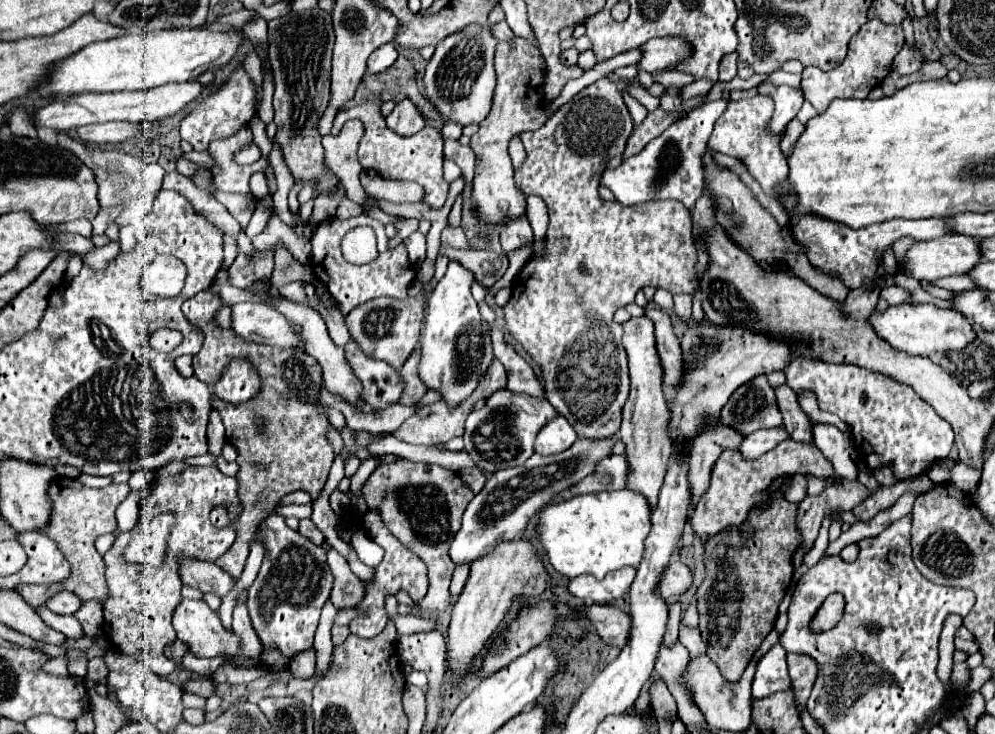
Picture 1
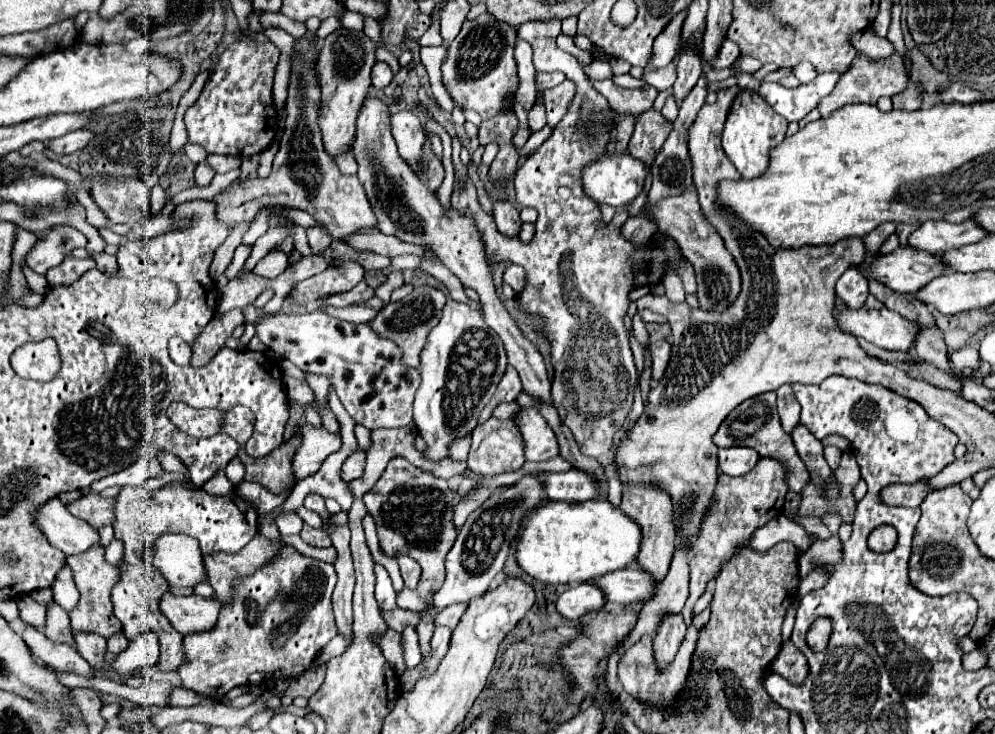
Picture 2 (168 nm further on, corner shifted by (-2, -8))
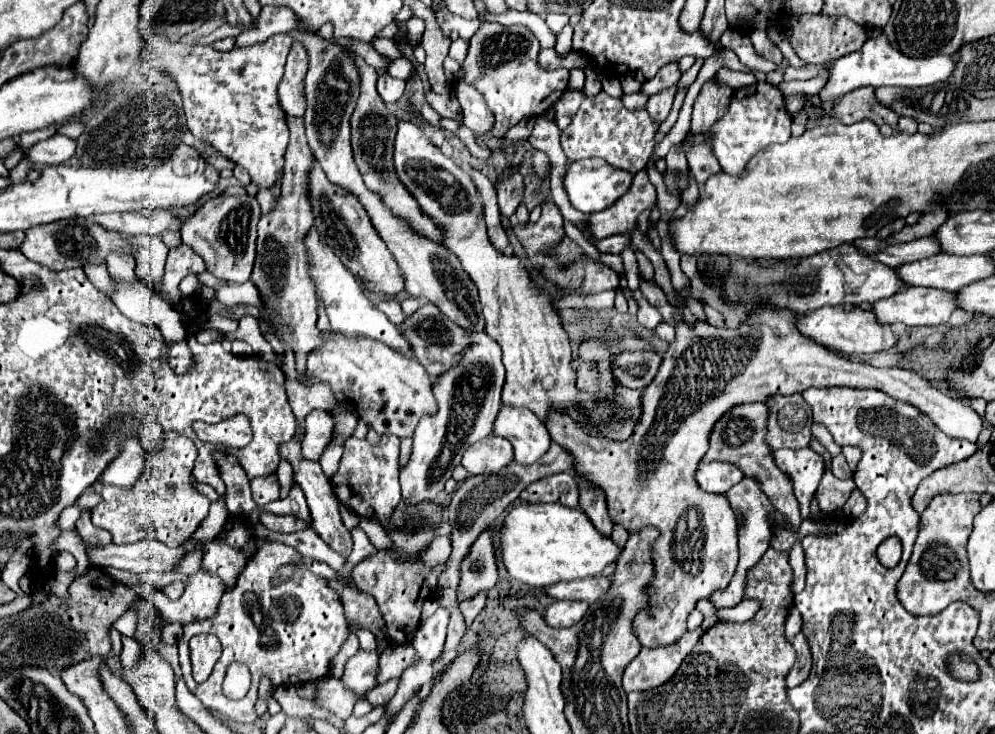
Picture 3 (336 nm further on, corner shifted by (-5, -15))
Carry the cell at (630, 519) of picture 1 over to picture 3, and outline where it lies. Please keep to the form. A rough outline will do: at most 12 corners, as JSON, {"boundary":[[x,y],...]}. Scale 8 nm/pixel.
{"boundary":[[519,504],[501,530],[507,572],[547,588],[599,576],[623,548],[587,514]]}

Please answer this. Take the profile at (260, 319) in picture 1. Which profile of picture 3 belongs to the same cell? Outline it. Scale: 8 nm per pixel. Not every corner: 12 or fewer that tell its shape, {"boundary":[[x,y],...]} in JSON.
{"boundary":[[321,332],[307,372],[379,436],[435,412],[425,368]]}

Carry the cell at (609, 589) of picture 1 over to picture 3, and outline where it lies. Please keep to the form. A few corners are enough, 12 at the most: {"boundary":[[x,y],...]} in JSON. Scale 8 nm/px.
{"boundary":[[579,600],[553,602],[545,622],[569,628],[585,616],[589,604]]}

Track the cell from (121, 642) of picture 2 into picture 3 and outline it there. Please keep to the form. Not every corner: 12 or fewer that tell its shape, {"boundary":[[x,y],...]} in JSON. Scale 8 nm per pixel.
{"boundary":[[127,610],[115,628],[121,636],[133,636],[137,614]]}

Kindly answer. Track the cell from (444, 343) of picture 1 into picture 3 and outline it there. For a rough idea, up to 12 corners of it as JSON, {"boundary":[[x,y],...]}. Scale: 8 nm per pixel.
{"boundary":[[487,332],[433,384],[401,470],[409,504],[439,500],[491,434],[505,368]]}

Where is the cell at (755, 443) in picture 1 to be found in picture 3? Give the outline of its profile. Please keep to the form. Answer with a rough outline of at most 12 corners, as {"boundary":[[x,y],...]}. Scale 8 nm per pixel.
{"boundary":[[729,462],[701,464],[695,476],[705,492],[725,494],[745,474]]}

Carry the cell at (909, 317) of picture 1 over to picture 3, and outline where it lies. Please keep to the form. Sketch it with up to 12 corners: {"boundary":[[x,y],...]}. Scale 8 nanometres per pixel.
{"boundary":[[855,304],[799,320],[815,342],[843,352],[889,350],[899,336]]}

